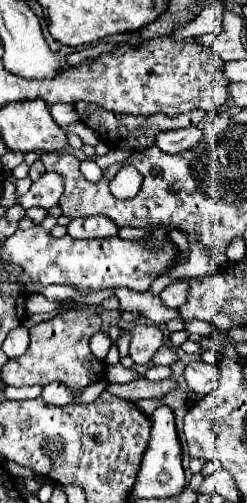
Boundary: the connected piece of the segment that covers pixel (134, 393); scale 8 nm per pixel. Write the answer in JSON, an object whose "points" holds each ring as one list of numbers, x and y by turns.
{"points":[[143,378,143,380,131,382,131,384,113,384,113,382,107,384,107,392,115,394,123,400,129,400,129,402,137,402,141,398,159,398,173,388,177,388,177,382,171,378,163,380,163,382,151,382,151,380]]}

